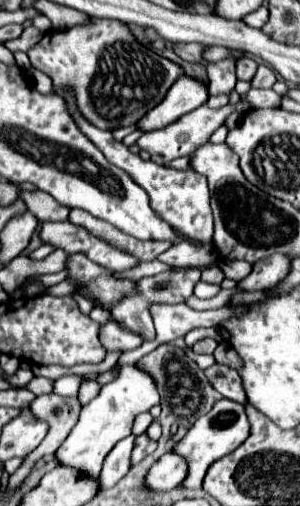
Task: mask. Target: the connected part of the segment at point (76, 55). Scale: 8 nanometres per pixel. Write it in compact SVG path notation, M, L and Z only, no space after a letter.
M89 17L85 25L75 25L63 31L51 29L33 49L29 49L27 55L35 69L43 71L53 79L53 85L71 85L71 89L75 89L75 97L79 101L79 111L83 113L83 117L87 117L87 121L91 121L99 129L109 131L137 123L147 111L163 101L169 87L183 75L181 65L151 51L147 45L135 39L131 29L123 21L113 19Z

